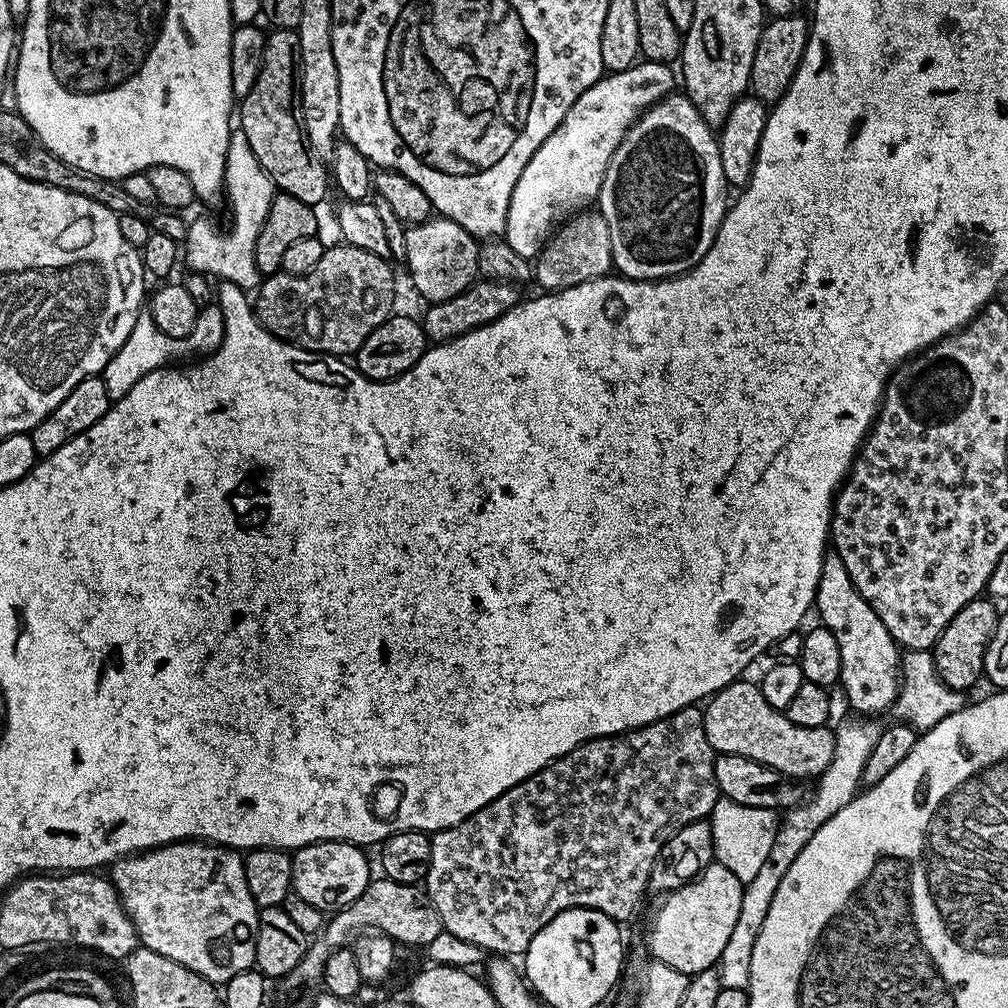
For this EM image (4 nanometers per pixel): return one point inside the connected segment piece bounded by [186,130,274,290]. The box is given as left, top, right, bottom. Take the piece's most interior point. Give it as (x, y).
(229, 255)

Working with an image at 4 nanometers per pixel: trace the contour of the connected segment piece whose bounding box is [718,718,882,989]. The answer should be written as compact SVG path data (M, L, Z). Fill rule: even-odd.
M852 718L856 720L848 720L844 724L844 729L839 729L836 732L836 742L834 748L834 758L830 758L830 766L826 771L819 776L815 781L816 793L813 794L812 800L811 796L805 799L803 802L796 805L795 808L789 808L779 817L779 824L777 826L777 833L774 834L774 844L770 849L770 854L767 855L766 862L763 863L762 867L759 868L758 874L754 878L750 879L748 883L744 884L744 893L742 894L742 906L738 910L738 922L734 922L734 931L730 934L729 940L726 941L726 950L722 950L720 955L720 963L718 965L718 971L720 971L720 982L718 982L720 988L743 988L747 989L748 983L750 982L750 958L754 958L754 942L758 942L758 930L762 930L762 922L766 922L766 913L770 910L770 902L774 898L774 890L778 890L778 882L782 882L783 876L786 874L786 870L790 870L790 865L794 863L794 858L798 858L798 854L802 854L802 850L810 842L810 838L814 838L814 834L818 834L818 830L822 830L822 826L826 826L826 822L830 822L830 818L834 818L834 814L838 814L838 810L842 810L842 806L846 806L852 801L852 799L858 795L861 791L862 785L860 782L860 775L862 770L866 766L866 758L870 758L870 750L874 750L874 742L878 742L880 733L882 731L881 725L876 725L877 722L872 718Z

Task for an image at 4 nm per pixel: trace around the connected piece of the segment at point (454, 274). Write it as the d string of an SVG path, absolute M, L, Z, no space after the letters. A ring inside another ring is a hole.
M433 218L425 224L413 224L405 231L404 237L404 260L408 264L409 274L412 275L412 284L424 302L437 304L446 298L454 298L477 279L477 237L462 230L462 226L458 226L453 220Z

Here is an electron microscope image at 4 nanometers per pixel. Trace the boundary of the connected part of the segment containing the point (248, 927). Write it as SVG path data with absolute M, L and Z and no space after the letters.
M180 840L176 844L164 844L160 848L154 848L139 854L126 856L117 860L110 868L110 879L120 895L122 906L126 914L134 922L139 943L145 948L154 950L158 954L166 954L166 958L174 958L182 966L194 970L202 978L206 978L211 984L223 986L227 980L234 978L234 974L242 974L256 963L256 939L258 938L258 918L260 913L254 898L251 897L250 887L246 884L244 873L244 861L239 851L224 847L223 844L213 844L202 840Z

